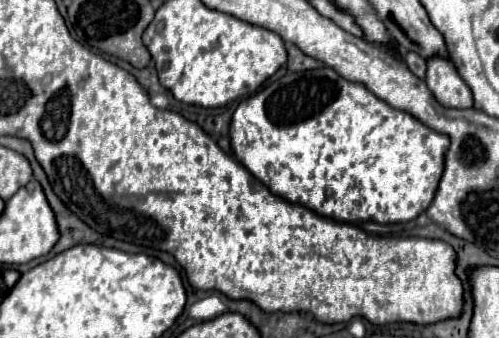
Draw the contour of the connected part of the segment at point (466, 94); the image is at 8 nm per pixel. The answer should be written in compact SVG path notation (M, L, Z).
M435 57L427 63L427 87L445 109L471 109L473 93L451 61Z

